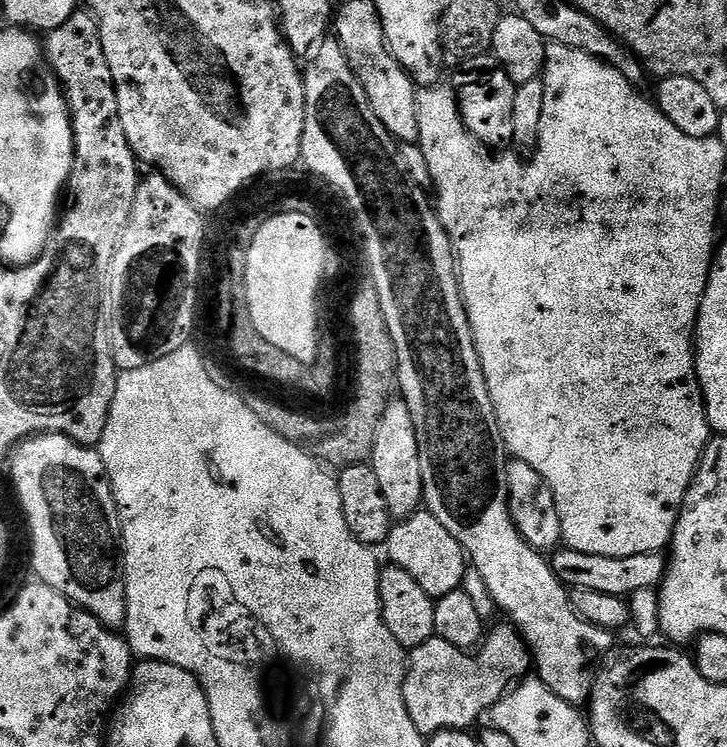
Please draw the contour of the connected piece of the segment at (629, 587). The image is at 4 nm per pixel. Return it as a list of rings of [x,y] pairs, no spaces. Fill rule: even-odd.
[[[564,546],[551,553],[550,563],[556,577],[569,589],[598,590],[602,594],[631,598],[635,592],[659,589],[664,581],[666,556],[659,551],[630,554],[630,558],[606,558],[602,554],[586,554]]]

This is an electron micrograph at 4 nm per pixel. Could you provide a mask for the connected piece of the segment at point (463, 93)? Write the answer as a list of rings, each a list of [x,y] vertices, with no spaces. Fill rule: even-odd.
[[[489,54],[465,60],[452,76],[451,87],[456,94],[456,105],[464,128],[488,150],[500,150],[513,143],[514,94],[516,84],[500,67],[496,57]]]

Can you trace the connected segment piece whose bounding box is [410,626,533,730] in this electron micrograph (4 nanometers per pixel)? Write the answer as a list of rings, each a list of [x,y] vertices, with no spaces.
[[[511,626],[505,628],[496,628],[493,632],[491,629],[485,635],[475,653],[476,660],[472,654],[437,635],[422,642],[422,646],[411,649],[410,676],[416,679],[417,694],[440,696],[440,708],[444,712],[452,712],[456,708],[454,724],[461,730],[469,727],[472,712],[476,716],[483,712],[485,715],[505,696],[510,686],[525,679],[533,667],[532,656],[520,633]]]

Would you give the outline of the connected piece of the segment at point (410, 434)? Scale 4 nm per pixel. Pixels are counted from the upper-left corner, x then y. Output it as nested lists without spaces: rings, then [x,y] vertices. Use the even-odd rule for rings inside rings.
[[[402,398],[388,401],[382,414],[382,422],[378,422],[378,434],[374,438],[371,466],[382,486],[382,495],[386,497],[386,506],[390,510],[393,521],[399,522],[415,512],[421,511],[424,502],[422,486],[422,462],[418,454],[418,434],[414,430],[414,418],[410,414],[410,406]]]

